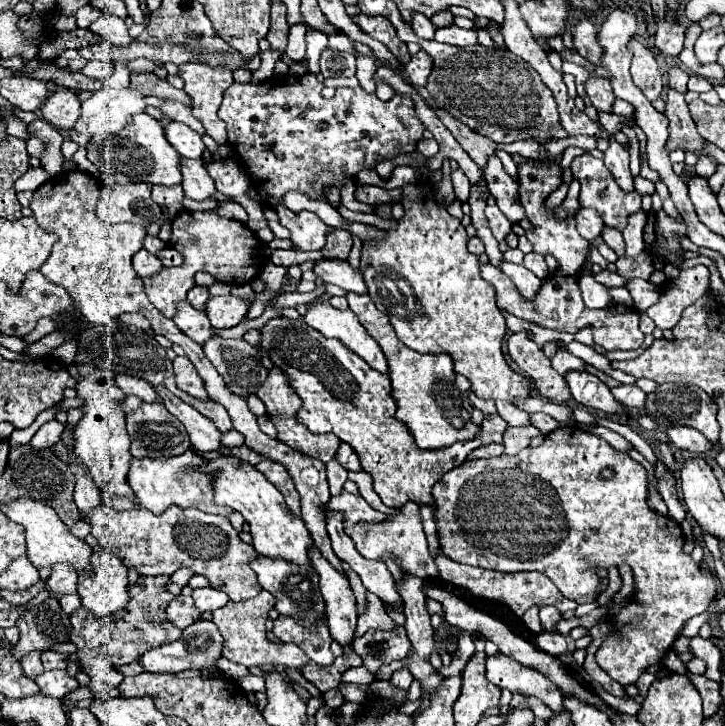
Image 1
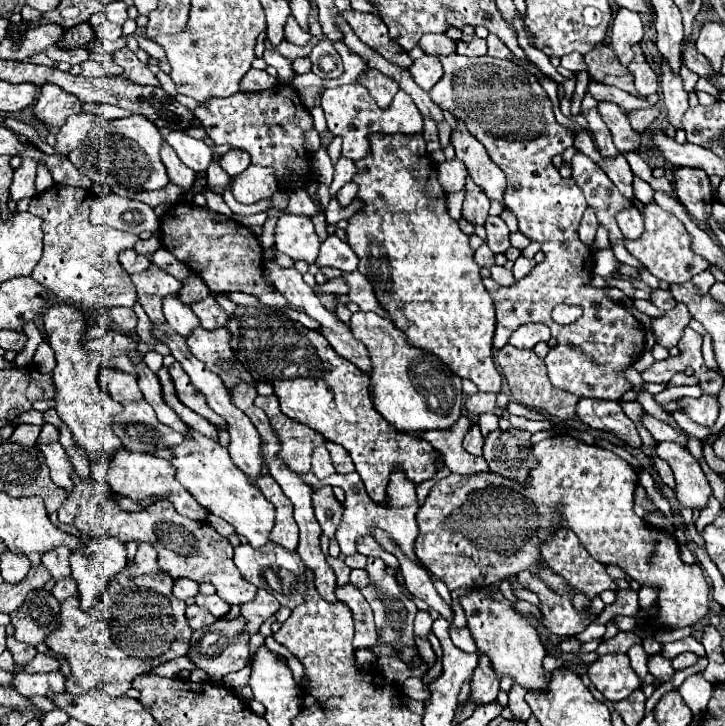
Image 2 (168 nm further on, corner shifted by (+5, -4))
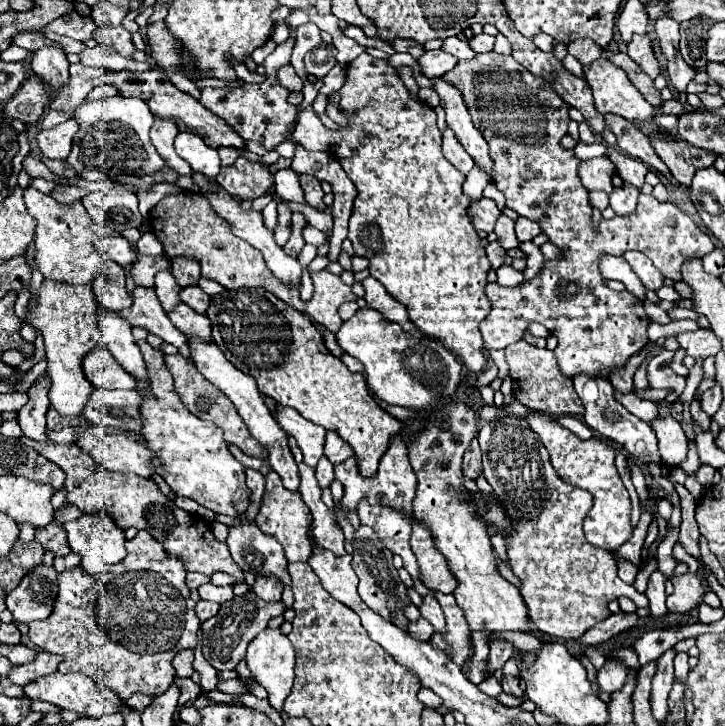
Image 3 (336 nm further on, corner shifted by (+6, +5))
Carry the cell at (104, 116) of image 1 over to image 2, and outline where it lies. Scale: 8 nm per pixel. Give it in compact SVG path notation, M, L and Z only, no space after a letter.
M82 113L82 115L72 115L66 119L64 127L60 127L56 135L56 145L54 151L60 155L68 155L74 147L78 147L88 131L92 129L92 113Z

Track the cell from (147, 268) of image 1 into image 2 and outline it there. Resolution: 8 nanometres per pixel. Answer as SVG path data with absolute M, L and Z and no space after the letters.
M126 249L120 253L120 265L124 267L126 273L140 273L150 267L150 259L144 255L138 255L134 249Z

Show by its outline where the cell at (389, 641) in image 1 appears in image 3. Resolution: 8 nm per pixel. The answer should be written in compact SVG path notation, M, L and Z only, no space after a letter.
M361 526L355 532L353 548L355 548L353 550L353 570L359 578L359 596L363 598L363 602L375 614L387 620L393 620L395 614L403 614L403 610L411 604L411 600L409 600L405 584L399 580L399 574L393 566L393 554L379 542L379 536L367 526Z

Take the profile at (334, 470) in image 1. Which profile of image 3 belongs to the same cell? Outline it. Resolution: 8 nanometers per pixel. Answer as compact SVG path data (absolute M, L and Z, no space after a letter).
M277 406L275 420L287 434L295 436L295 440L303 452L303 462L307 466L315 468L323 456L327 430L323 426L309 422L307 418L301 418L301 414L295 414L295 410L285 408L285 406Z

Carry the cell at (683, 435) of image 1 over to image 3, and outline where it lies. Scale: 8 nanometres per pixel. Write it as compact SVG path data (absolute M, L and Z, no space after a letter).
M615 392L615 398L617 398L631 414L635 414L637 418L641 418L641 420L645 420L645 422L653 422L655 416L657 416L657 404L653 404L651 400L637 398L633 392L629 392L629 394L619 394L619 392Z

